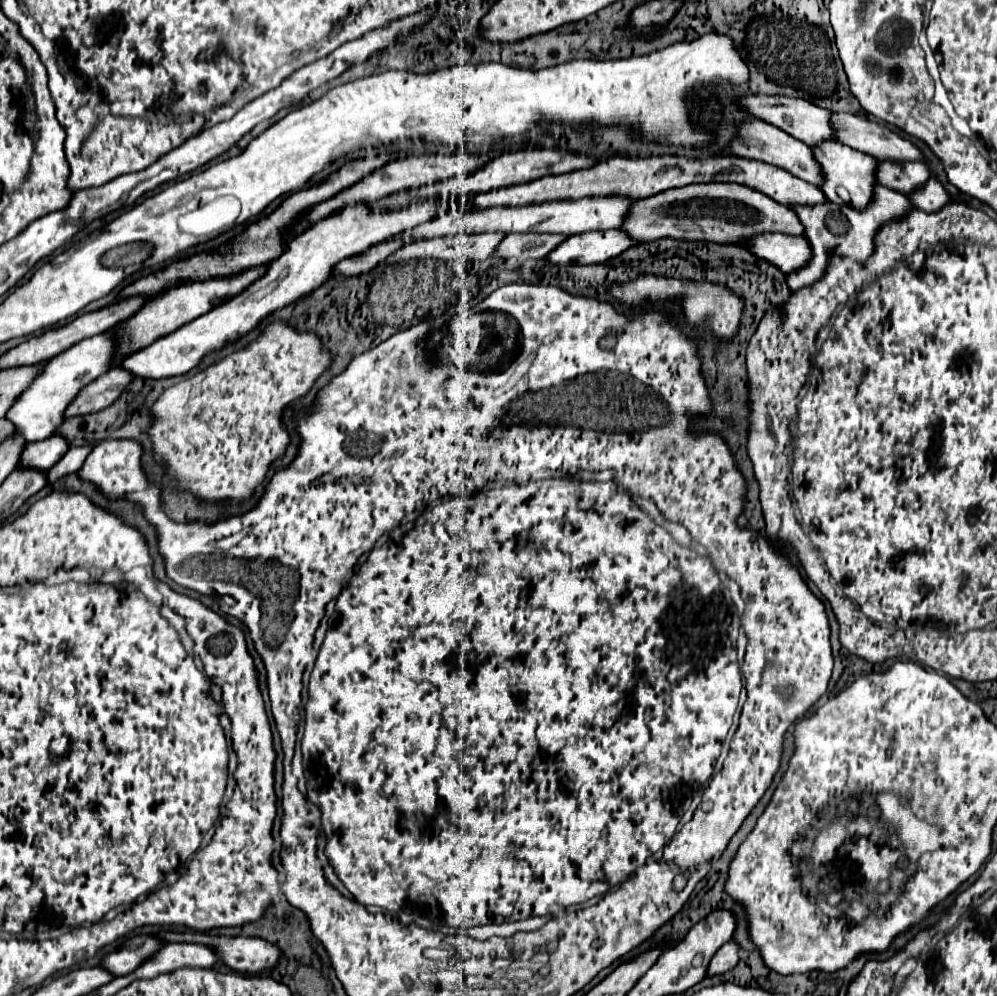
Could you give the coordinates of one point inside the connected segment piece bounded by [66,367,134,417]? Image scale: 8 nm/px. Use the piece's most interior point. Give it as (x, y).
(100, 394)

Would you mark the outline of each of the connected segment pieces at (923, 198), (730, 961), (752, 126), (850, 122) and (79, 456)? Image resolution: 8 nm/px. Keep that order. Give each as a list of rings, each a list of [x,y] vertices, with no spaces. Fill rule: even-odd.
[[[930,177],[922,189],[918,189],[918,191],[914,191],[910,195],[910,201],[918,209],[924,209],[926,213],[936,213],[944,205],[952,203],[952,197],[950,197],[950,193],[944,189],[944,185],[938,179]]]
[[[728,941],[726,945],[722,945],[708,965],[708,975],[722,975],[722,973],[734,969],[736,963],[740,961],[738,951],[740,951],[740,945],[736,941]]]
[[[748,119],[742,127],[740,127],[740,137],[734,139],[726,153],[736,155],[736,157],[744,157],[744,159],[756,159],[756,161],[764,161],[776,167],[786,169],[788,173],[792,173],[794,177],[812,183],[816,187],[824,185],[824,171],[820,169],[820,163],[816,161],[816,157],[812,157],[812,149],[808,145],[804,145],[800,139],[784,133],[780,127],[774,127],[770,123],[764,123],[760,119]]]
[[[834,113],[832,125],[838,131],[838,141],[844,145],[858,149],[860,153],[872,155],[878,161],[920,161],[926,163],[922,151],[908,139],[892,133],[886,125],[870,123],[864,117]]]
[[[94,445],[70,447],[70,449],[68,449],[68,453],[62,457],[62,461],[58,461],[58,463],[48,471],[48,481],[50,481],[50,483],[54,483],[56,479],[60,479],[60,477],[64,477],[64,475],[68,475],[68,473],[78,471],[78,469],[82,467],[84,459],[88,457],[88,453],[90,453],[90,449],[92,449],[92,447],[94,447]]]

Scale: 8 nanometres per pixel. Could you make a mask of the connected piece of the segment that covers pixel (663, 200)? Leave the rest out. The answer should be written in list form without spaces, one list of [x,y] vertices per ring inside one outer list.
[[[692,183],[686,187],[668,189],[646,199],[632,201],[628,217],[620,231],[628,231],[630,239],[644,243],[660,237],[686,241],[716,241],[716,243],[746,243],[752,235],[784,233],[804,235],[804,225],[790,207],[784,207],[768,195],[740,183]]]

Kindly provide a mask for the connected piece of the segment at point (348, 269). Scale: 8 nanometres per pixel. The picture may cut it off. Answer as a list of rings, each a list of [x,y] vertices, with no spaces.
[[[388,241],[388,243],[380,243],[370,247],[368,251],[356,255],[356,257],[348,257],[344,261],[340,261],[334,267],[334,275],[348,275],[354,277],[358,273],[364,273],[368,269],[374,269],[374,265],[378,265],[380,261],[384,261],[388,255],[392,255],[396,249],[400,249],[404,243],[402,241]]]

